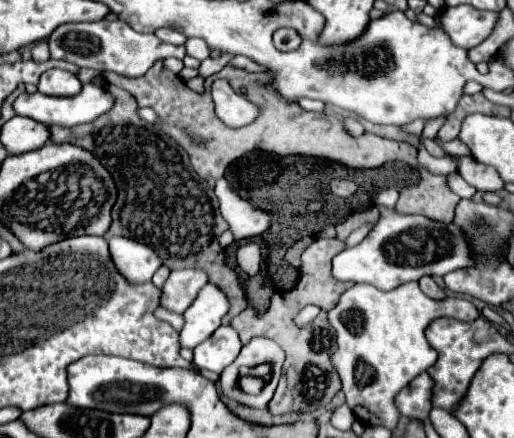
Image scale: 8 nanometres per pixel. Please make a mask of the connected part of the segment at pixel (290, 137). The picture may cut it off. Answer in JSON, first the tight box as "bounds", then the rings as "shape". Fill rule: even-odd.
{"bounds":[102,61,418,179],"shape":[[[156,61],[144,77],[136,77],[136,79],[122,77],[110,71],[104,71],[102,75],[110,85],[122,87],[130,95],[134,95],[138,105],[148,105],[150,109],[154,109],[154,113],[160,119],[160,123],[156,123],[158,129],[170,135],[188,153],[192,169],[196,177],[200,179],[208,179],[208,177],[218,179],[220,175],[224,175],[226,167],[234,159],[250,153],[252,149],[276,153],[280,157],[306,155],[306,157],[328,159],[328,161],[336,161],[350,169],[374,169],[378,165],[384,165],[386,161],[400,161],[406,165],[416,165],[418,151],[408,143],[398,143],[398,141],[382,139],[378,135],[368,135],[368,133],[354,139],[344,131],[344,127],[340,125],[336,117],[328,117],[326,113],[308,113],[298,103],[288,103],[274,91],[264,93],[264,91],[254,89],[254,83],[264,83],[268,79],[266,73],[248,73],[236,67],[224,67],[222,71],[206,79],[204,93],[192,91],[176,73],[166,69],[162,61]],[[216,79],[226,79],[234,89],[248,87],[246,99],[250,99],[260,109],[260,115],[256,117],[256,121],[240,129],[230,129],[222,125],[222,121],[218,121],[218,117],[214,115],[214,103],[210,97],[210,83]]]}

